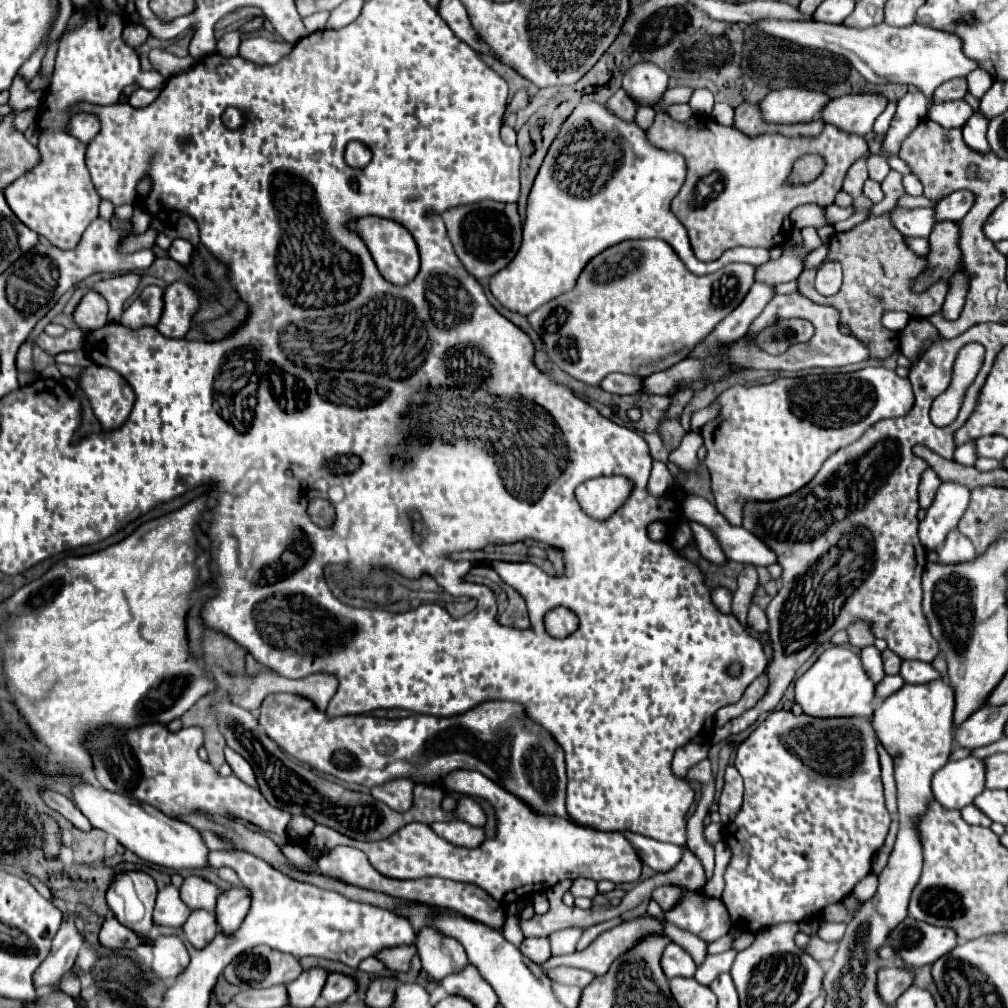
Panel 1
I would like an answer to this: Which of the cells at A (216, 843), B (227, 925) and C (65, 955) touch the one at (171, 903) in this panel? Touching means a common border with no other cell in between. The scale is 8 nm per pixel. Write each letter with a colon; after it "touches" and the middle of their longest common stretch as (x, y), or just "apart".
A: apart
B: apart
C: apart

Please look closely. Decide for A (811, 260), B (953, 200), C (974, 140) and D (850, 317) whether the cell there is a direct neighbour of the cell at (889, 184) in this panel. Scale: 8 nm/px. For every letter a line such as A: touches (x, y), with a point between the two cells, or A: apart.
A: apart
B: apart
C: apart
D: touches (878, 215)

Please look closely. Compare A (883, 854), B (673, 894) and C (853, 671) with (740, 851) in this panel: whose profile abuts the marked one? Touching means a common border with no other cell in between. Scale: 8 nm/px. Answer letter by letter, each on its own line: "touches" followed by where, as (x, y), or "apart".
A: touches (881, 846)
B: apart
C: touches (835, 716)

